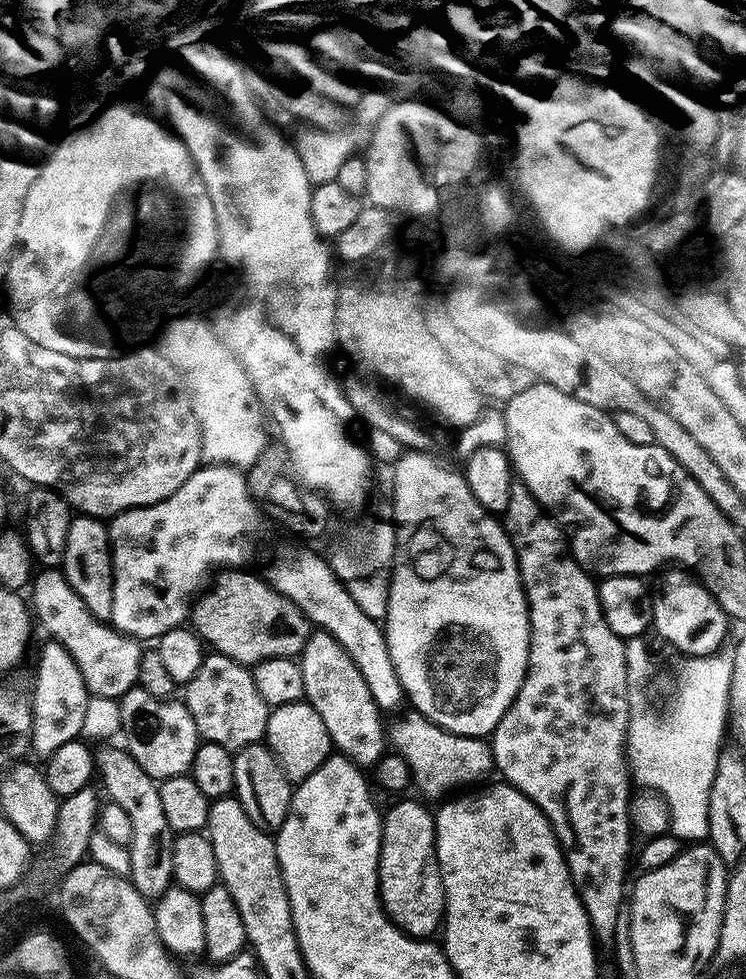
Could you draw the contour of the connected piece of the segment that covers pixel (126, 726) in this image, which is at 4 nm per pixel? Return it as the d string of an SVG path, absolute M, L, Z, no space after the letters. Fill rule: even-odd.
M133 682L118 697L119 735L124 736L124 744L133 762L148 776L172 776L180 771L183 773L202 739L188 703L180 701L179 704L174 697L168 695L152 692L146 686Z

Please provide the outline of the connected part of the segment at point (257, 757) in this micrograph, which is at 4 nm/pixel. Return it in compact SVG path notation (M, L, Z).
M251 740L234 750L234 778L234 791L244 799L250 808L250 814L263 828L278 830L286 818L290 818L290 806L294 806L298 784L290 778L271 740Z

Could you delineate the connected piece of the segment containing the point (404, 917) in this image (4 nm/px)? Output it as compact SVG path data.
M405 798L398 801L389 812L387 809L383 817L382 842L376 863L378 911L394 931L402 933L408 939L417 942L435 941L444 931L444 919L448 913L448 886L444 883L444 871L438 854L437 813L417 800Z

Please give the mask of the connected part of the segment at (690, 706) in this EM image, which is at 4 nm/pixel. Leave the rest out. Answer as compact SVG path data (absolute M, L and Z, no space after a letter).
M630 636L623 641L624 665L626 666L626 694L624 695L624 721L620 731L620 752L622 755L622 766L625 770L626 783L633 793L641 792L644 796L649 796L654 803L660 807L662 820L659 827L665 832L677 832L683 836L693 838L703 837L706 832L707 822L707 800L708 791L711 788L712 776L715 773L718 745L716 746L716 731L722 728L722 697L726 692L725 673L719 672L716 668L707 668L707 663L693 662L685 658L680 652L666 650L668 652L651 652L648 649L647 639L639 636Z

